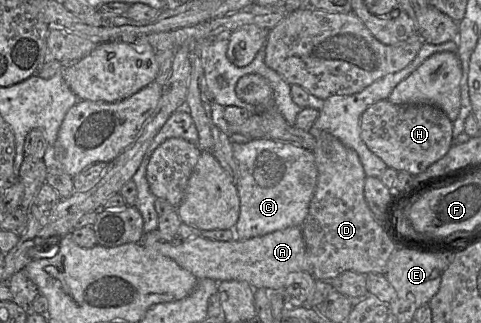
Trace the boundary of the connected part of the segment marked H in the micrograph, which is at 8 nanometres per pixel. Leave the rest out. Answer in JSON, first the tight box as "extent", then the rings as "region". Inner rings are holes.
{"extent":[360,99,453,176],"region":[[[388,99],[369,106],[360,120],[360,133],[368,149],[382,159],[387,167],[416,176],[444,157],[453,145],[453,122],[439,108],[430,104],[396,105]]]}

